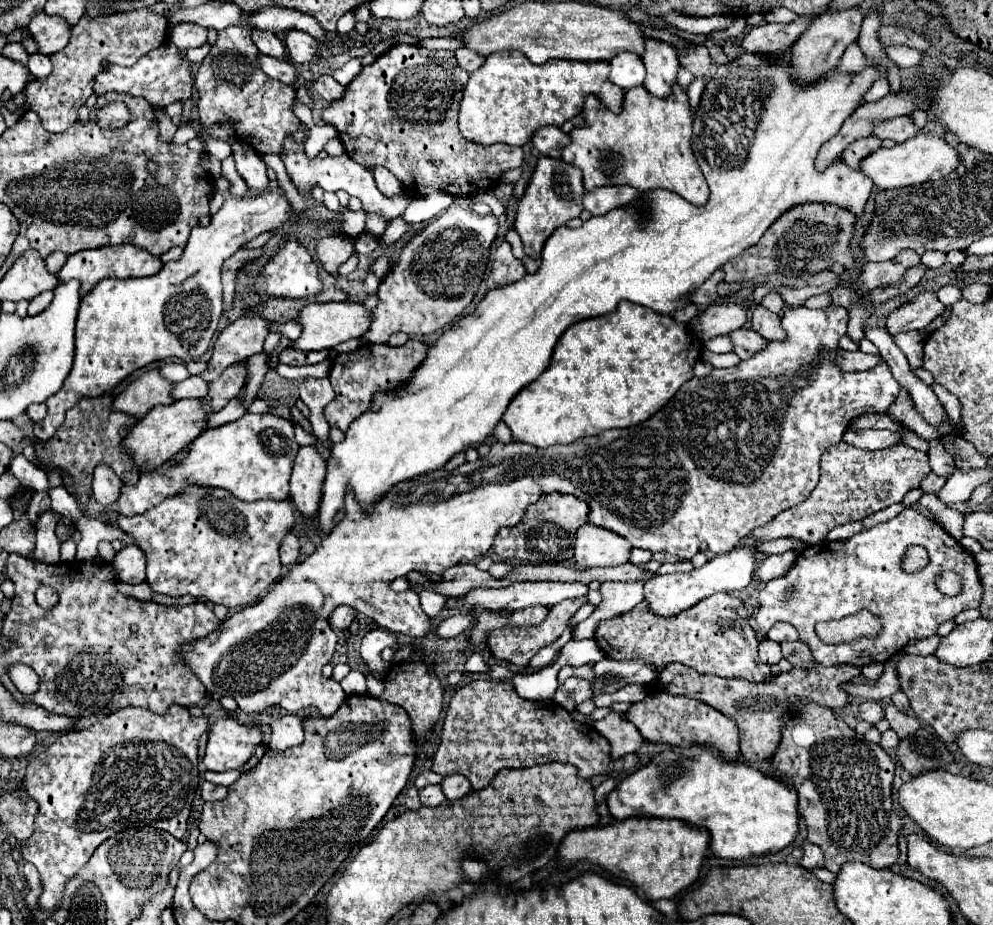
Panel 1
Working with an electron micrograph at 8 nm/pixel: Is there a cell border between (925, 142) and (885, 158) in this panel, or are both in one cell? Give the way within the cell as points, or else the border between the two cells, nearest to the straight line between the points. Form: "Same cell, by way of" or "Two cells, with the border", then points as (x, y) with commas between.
Same cell, by way of (902, 165)

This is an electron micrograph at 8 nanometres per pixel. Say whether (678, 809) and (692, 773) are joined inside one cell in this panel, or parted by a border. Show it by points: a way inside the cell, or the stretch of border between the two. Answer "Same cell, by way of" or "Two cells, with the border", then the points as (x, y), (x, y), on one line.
Same cell, by way of (679, 810)

